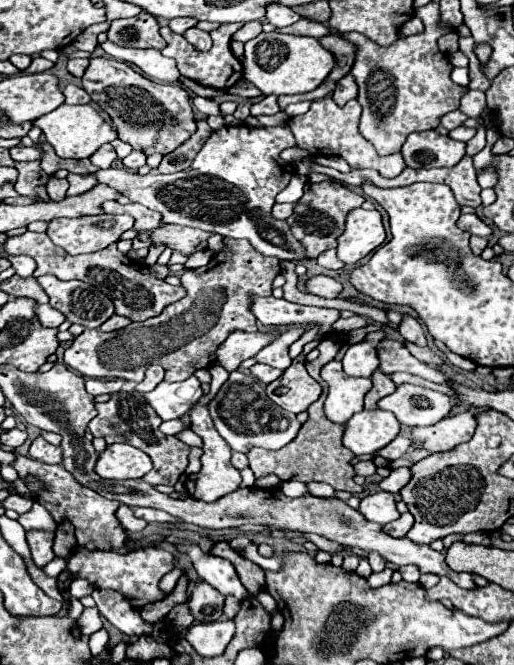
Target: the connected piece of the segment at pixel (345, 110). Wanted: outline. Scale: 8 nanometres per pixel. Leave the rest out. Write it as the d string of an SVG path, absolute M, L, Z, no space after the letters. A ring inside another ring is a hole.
M326 96L322 100L314 100L306 114L290 118L288 128L292 130L296 144L300 148L304 148L306 152L310 152L312 156L314 154L334 154L334 156L344 158L350 164L350 168L372 168L372 170L378 170L384 178L398 176L406 168L402 154L396 152L396 154L390 154L390 156L380 156L370 146L370 142L366 142L358 132L360 112L362 112L362 108L360 108L358 100L350 100L344 106L338 106L332 98Z

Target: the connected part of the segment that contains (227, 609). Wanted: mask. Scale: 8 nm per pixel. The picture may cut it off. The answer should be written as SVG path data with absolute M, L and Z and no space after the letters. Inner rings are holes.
M229 595L225 597L225 605L223 612L228 619L233 619L240 609L241 601L236 597Z

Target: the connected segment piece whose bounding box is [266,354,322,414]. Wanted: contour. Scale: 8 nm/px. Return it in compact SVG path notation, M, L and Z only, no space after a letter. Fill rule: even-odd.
M304 354L294 358L290 368L286 368L278 380L266 386L268 398L280 408L294 414L304 412L320 396L320 392L320 384L310 378L304 368Z

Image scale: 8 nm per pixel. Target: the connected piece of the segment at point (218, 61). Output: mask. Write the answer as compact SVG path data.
M222 24L216 30L210 32L212 36L212 48L208 52L196 52L196 48L192 48L182 35L174 34L168 26L160 28L160 34L166 42L166 48L161 51L164 56L174 58L178 64L178 70L182 76L202 84L202 86L210 86L210 88L218 88L218 90L226 90L232 88L244 74L242 64L238 58L234 58L232 50L230 50L230 38L236 30L240 30L240 24Z

